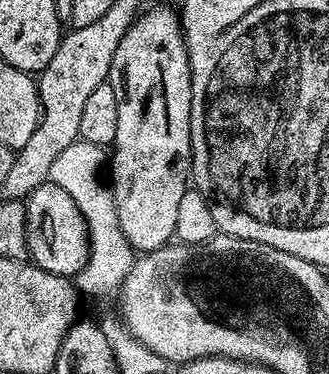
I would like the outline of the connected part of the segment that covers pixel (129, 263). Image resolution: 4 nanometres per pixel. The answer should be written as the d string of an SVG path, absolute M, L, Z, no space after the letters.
M83 139L76 140L51 165L48 183L60 186L71 194L75 206L83 214L89 231L89 261L75 278L75 286L82 295L93 298L113 299L120 293L127 274L133 269L135 253L119 226L119 210L115 210L113 189L101 177L101 167L107 164L107 152L100 144L92 144Z

